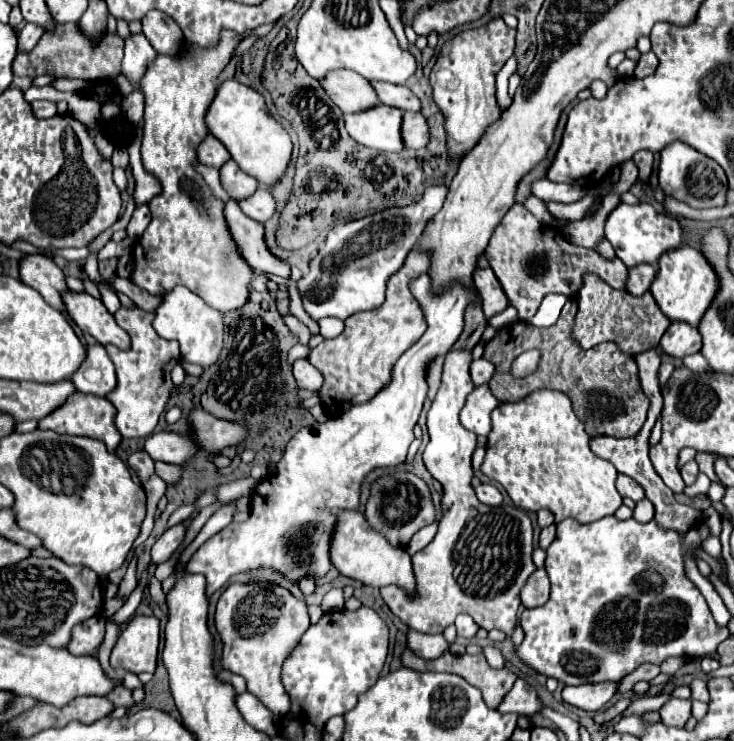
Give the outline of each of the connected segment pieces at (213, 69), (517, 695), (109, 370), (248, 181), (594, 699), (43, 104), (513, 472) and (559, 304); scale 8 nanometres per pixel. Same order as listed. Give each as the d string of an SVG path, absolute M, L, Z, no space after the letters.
M275 24L262 25L242 35L222 29L218 43L212 47L184 41L184 53L180 53L180 57L158 55L152 69L144 73L144 81L140 81L140 89L144 89L142 163L146 171L160 179L162 193L148 203L152 221L136 241L132 253L142 263L134 269L134 283L152 295L184 285L220 313L240 309L248 301L252 269L238 255L228 237L222 215L224 203L210 195L208 185L194 171L194 163L196 147L208 135L204 115L216 95L214 79L246 37L264 37Z
M518 679L514 683L514 687L510 689L510 693L504 697L504 701L500 703L498 711L500 713L518 713L518 715L534 715L540 711L540 707L544 707L544 703L540 701L536 689L524 681Z
M100 343L88 345L86 359L70 377L70 381L76 385L76 391L92 393L98 397L106 397L116 387L114 365Z
M232 159L226 161L222 167L220 167L220 181L226 189L226 193L234 199L234 201L240 201L240 199L246 199L250 197L256 189L258 189L258 181L244 173Z
M616 683L564 687L562 699L582 711L600 711L616 695Z
M34 101L32 111L38 119L48 119L56 115L56 105L52 101Z
M538 389L518 403L500 403L492 411L492 431L488 435L486 457L480 469L486 477L498 481L514 505L524 511L548 509L554 513L554 523L568 517L580 523L592 523L612 515L622 505L622 497L614 487L618 477L616 467L594 455L588 447L588 441L590 435L584 431L584 423L574 415L570 399L560 391Z
M560 293L544 297L544 301L540 303L538 313L532 319L528 319L526 323L528 325L534 325L534 327L550 327L550 325L554 325L566 301L568 301L568 297L564 297Z

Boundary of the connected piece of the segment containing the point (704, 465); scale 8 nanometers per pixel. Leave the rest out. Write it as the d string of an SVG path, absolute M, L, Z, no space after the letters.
M698 453L694 459L696 459L696 463L698 463L698 467L700 467L702 473L706 473L712 481L718 479L716 473L714 473L714 467L712 467L712 463L714 463L714 455L710 455L710 453Z

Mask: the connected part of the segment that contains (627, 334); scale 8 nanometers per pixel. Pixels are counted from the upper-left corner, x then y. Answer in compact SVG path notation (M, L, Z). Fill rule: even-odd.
M590 273L584 275L584 287L580 287L576 301L578 301L578 315L574 319L572 337L582 349L596 347L598 343L604 343L604 341L614 341L624 353L636 355L636 353L658 347L660 337L670 325L670 319L660 311L650 291L644 293L642 297L634 297L626 291L608 287L608 283L600 281L600 277L590 275ZM580 329L588 331L588 335L596 343L580 343Z

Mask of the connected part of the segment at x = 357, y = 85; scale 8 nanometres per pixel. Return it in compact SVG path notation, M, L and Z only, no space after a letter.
M336 69L328 73L328 77L322 77L318 81L326 95L332 99L332 103L338 105L344 113L364 111L378 103L372 85L364 77L348 69Z

